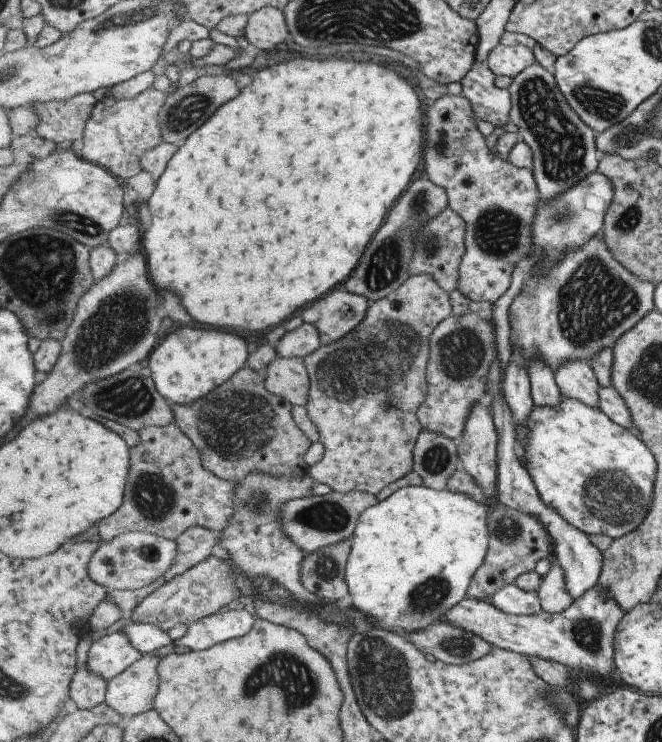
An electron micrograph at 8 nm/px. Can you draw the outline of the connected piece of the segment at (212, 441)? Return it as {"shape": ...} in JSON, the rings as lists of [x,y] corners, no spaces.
{"shape":[[[249,365],[241,368],[229,381],[200,400],[188,405],[173,403],[172,408],[175,422],[186,435],[190,435],[200,450],[204,468],[219,478],[237,484],[255,469],[282,477],[302,477],[310,472],[306,454],[312,442],[293,418],[294,404],[279,395],[274,395],[266,385],[265,374],[253,370]]]}

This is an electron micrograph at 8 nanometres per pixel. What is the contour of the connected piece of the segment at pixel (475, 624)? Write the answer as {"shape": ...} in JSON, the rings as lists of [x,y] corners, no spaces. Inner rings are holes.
{"shape":[[[598,583],[580,599],[575,599],[567,610],[555,614],[541,611],[536,615],[512,615],[498,609],[490,600],[465,597],[444,616],[443,623],[472,632],[495,648],[515,651],[528,657],[533,655],[551,659],[569,667],[574,673],[598,678],[611,674],[616,666],[616,632],[624,613],[617,599]]]}

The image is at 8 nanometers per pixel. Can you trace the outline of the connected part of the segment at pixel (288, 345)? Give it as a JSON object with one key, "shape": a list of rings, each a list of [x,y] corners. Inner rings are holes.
{"shape":[[[303,322],[299,328],[284,334],[284,337],[275,346],[281,357],[299,357],[304,359],[323,346],[320,330],[311,323]]]}

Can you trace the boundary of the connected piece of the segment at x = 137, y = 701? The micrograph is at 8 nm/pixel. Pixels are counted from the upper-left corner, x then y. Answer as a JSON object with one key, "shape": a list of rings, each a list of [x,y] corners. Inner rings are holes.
{"shape":[[[147,653],[123,673],[108,681],[106,702],[126,719],[155,710],[160,691],[157,654]]]}

